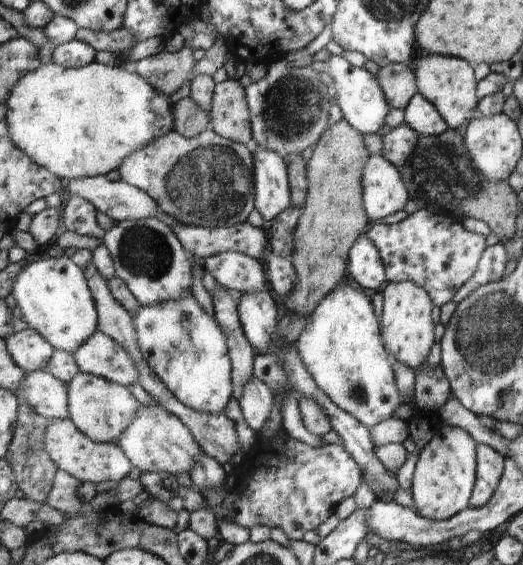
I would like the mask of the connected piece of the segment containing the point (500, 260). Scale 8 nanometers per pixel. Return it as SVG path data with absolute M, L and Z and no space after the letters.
M501 242L491 245L491 247L487 246L482 253L478 269L454 296L453 300L455 303L458 304L460 301L465 300L467 296L471 296L471 294L475 293L476 289L481 288L482 285L501 280L503 273L505 273L507 262L505 246Z

